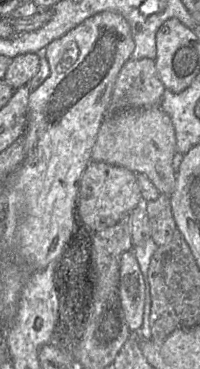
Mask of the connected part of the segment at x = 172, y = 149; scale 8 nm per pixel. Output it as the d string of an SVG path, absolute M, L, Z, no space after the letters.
M156 106L132 108L108 114L98 131L91 159L92 161L122 166L136 174L143 174L152 181L160 193L171 196L176 186L177 172L172 166L176 152L176 136L172 121L160 106Z

